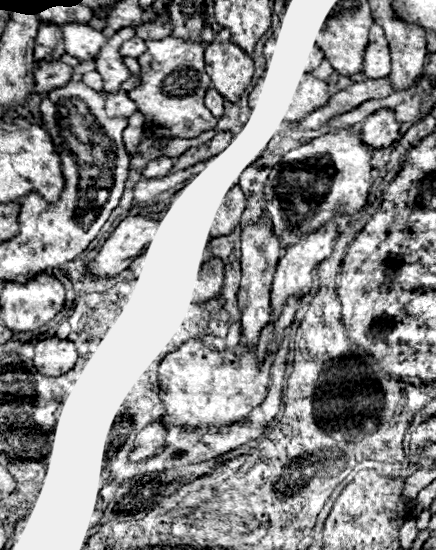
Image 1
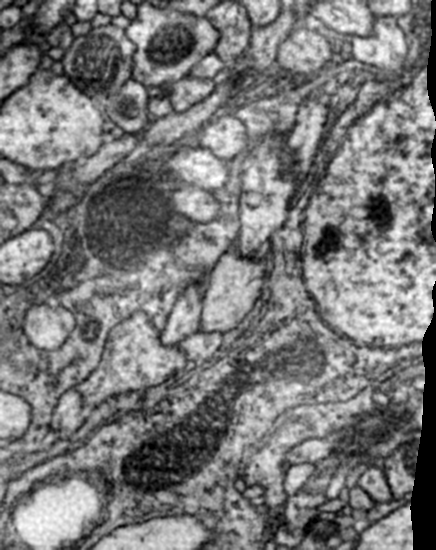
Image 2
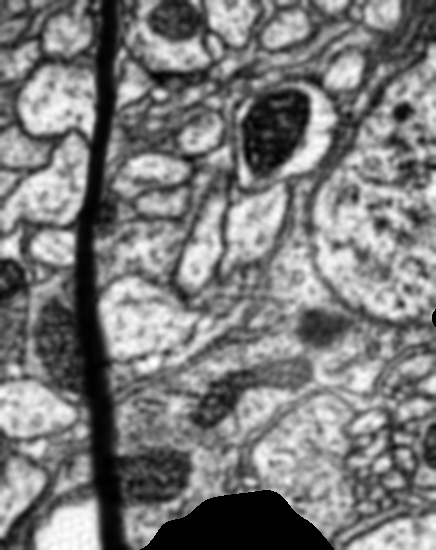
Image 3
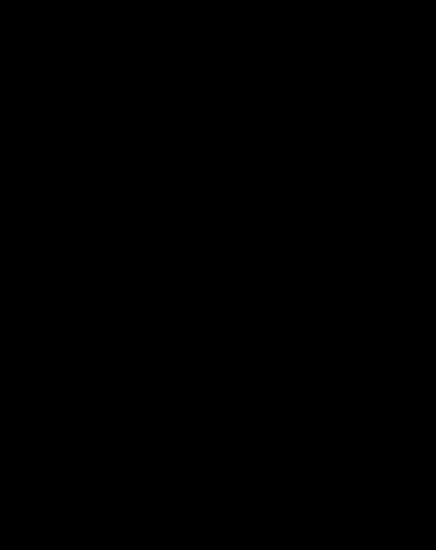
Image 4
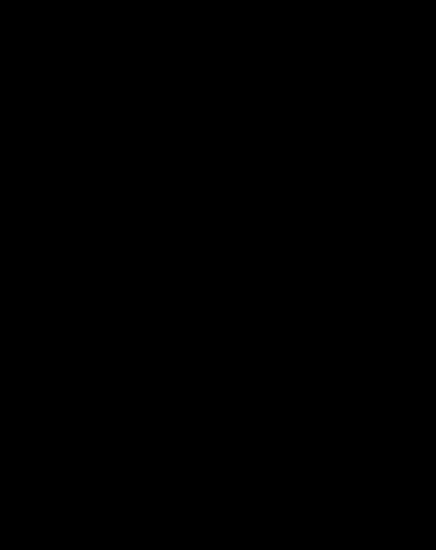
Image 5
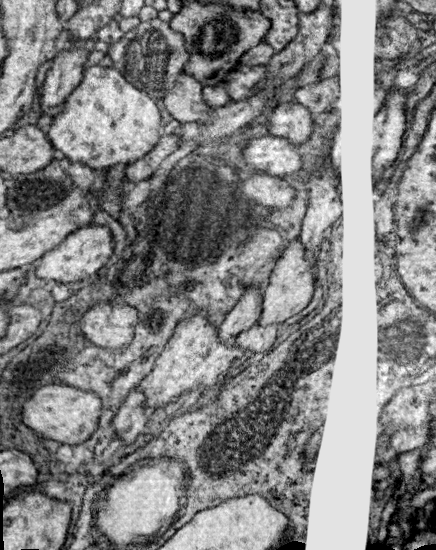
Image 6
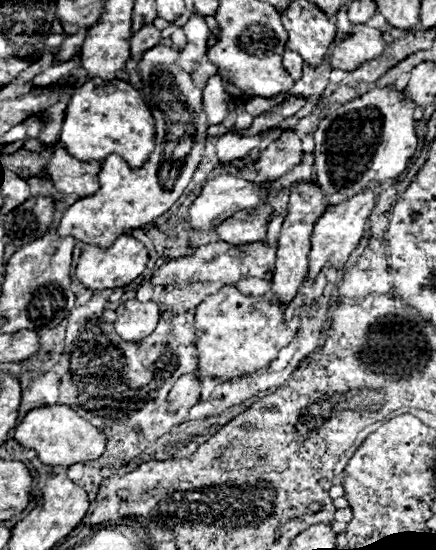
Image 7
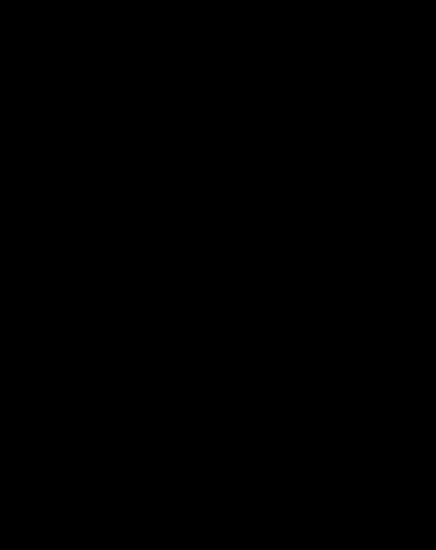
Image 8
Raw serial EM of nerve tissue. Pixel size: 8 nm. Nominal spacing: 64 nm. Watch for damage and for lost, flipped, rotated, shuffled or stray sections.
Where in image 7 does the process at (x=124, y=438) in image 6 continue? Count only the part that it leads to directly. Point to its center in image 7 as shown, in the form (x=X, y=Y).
(x=186, y=393)

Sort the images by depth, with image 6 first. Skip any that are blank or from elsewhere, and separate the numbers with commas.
6, 2, 3, 7, 1

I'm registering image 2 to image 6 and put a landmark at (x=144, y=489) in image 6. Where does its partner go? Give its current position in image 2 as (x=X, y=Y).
(x=66, y=496)

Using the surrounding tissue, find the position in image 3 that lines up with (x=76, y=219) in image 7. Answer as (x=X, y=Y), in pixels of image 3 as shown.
(x=28, y=193)

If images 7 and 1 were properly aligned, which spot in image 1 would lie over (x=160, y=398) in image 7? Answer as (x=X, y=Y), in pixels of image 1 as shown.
(x=119, y=457)

